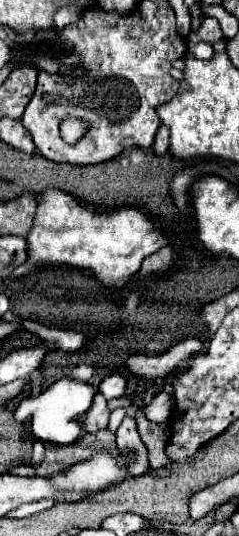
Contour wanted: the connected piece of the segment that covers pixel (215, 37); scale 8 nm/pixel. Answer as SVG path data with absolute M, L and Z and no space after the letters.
M204 18L200 30L188 36L188 46L194 46L194 44L200 42L200 40L212 44L212 42L218 42L220 38L222 38L222 30L220 30L218 20L216 20L216 18Z

